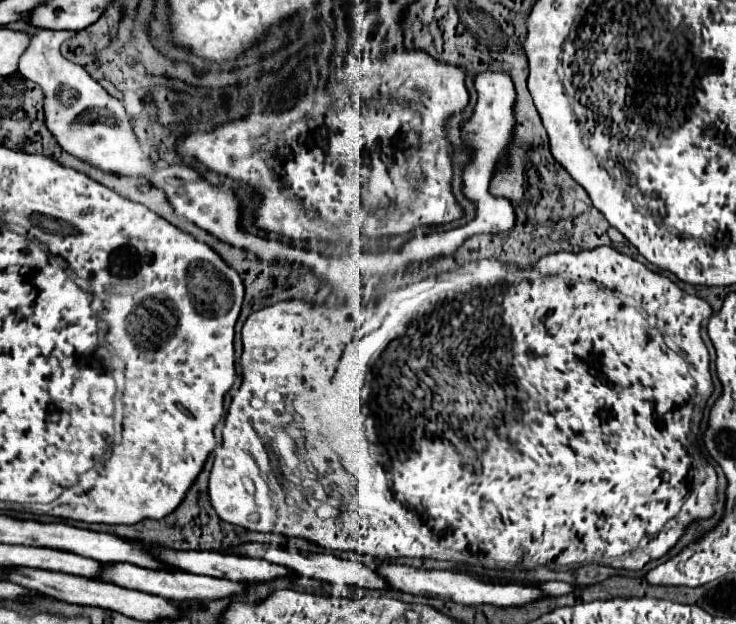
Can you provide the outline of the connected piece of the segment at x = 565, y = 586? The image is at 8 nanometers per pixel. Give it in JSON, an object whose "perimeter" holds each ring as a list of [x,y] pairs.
{"perimeter":[[[551,581],[551,583],[543,583],[541,591],[545,591],[547,595],[567,595],[571,591],[575,591],[577,587],[571,583],[563,583],[563,581]]]}

